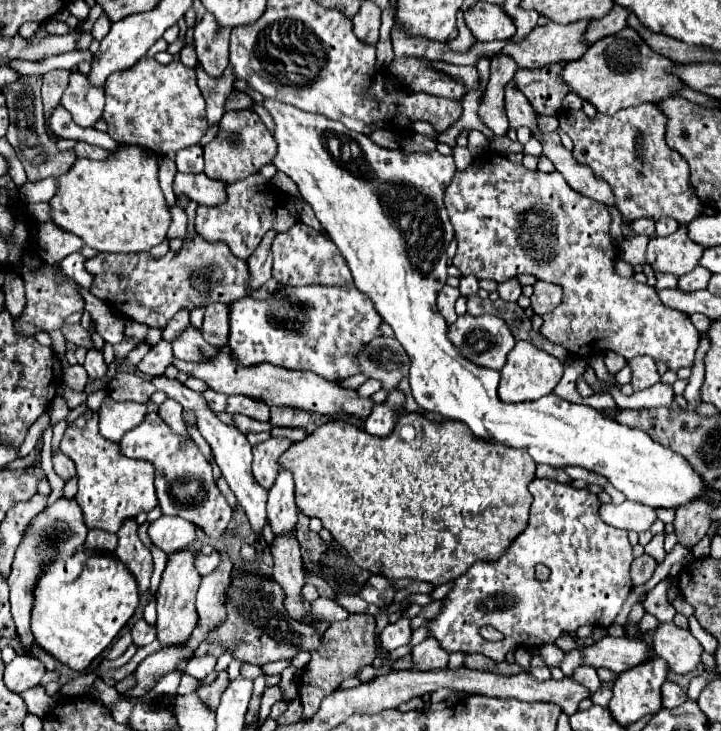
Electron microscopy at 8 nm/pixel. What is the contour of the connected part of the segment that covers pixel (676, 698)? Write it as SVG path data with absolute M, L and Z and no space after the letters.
M665 682L663 684L663 708L677 708L683 702L687 702L687 692L673 682Z

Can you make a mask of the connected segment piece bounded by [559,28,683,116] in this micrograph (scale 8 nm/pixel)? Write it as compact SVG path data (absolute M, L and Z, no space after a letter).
M625 28L611 38L599 40L583 54L583 58L565 64L559 76L569 86L569 92L591 102L601 114L613 116L621 108L675 96L675 90L683 84L671 74L671 66L675 66L673 60L653 52L633 28Z

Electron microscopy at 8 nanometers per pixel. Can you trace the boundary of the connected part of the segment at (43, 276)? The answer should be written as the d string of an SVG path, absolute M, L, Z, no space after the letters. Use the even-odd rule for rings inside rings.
M43 264L37 272L31 272L29 268L23 266L23 280L25 280L25 292L27 292L27 306L21 318L15 320L15 328L21 334L37 334L37 332L49 332L53 328L61 328L61 324L69 314L83 312L83 298L77 292L77 284L71 278L63 276L57 266L53 268L49 264ZM55 278L59 278L61 282L55 284Z

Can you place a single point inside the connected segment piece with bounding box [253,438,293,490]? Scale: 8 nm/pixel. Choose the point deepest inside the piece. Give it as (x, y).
(265, 455)

